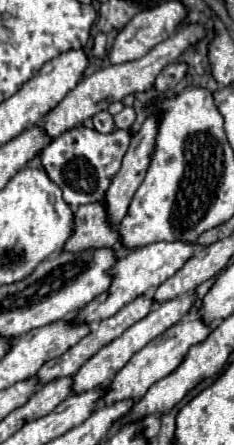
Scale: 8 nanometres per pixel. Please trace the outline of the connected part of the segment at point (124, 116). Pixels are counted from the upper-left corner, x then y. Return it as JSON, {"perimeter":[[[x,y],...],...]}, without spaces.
{"perimeter":[[[125,106],[117,116],[113,116],[117,130],[131,130],[135,122],[135,110],[131,106]]]}

